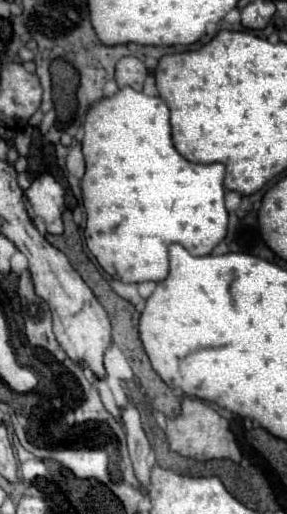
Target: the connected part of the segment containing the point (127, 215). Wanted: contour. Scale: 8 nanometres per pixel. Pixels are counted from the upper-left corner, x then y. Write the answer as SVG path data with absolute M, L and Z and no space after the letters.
M131 86L121 88L115 96L103 98L97 104L91 106L87 112L85 124L83 124L83 154L87 162L85 176L81 178L81 190L83 190L83 204L87 212L87 226L85 226L85 242L91 254L97 258L101 268L111 276L121 282L135 282L135 250L169 250L171 244L181 244L187 248L187 252L195 256L205 256L209 254L227 234L227 210L225 210L225 188L223 188L223 176L225 176L225 166L223 164L193 164L185 160L173 146L171 136L171 126L169 126L169 108L159 96L147 96L143 92L133 90Z

